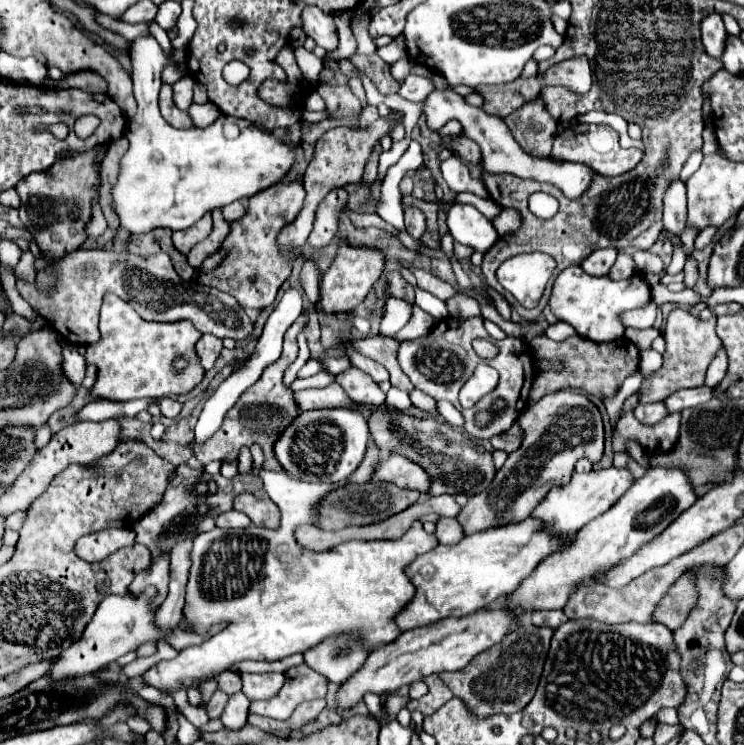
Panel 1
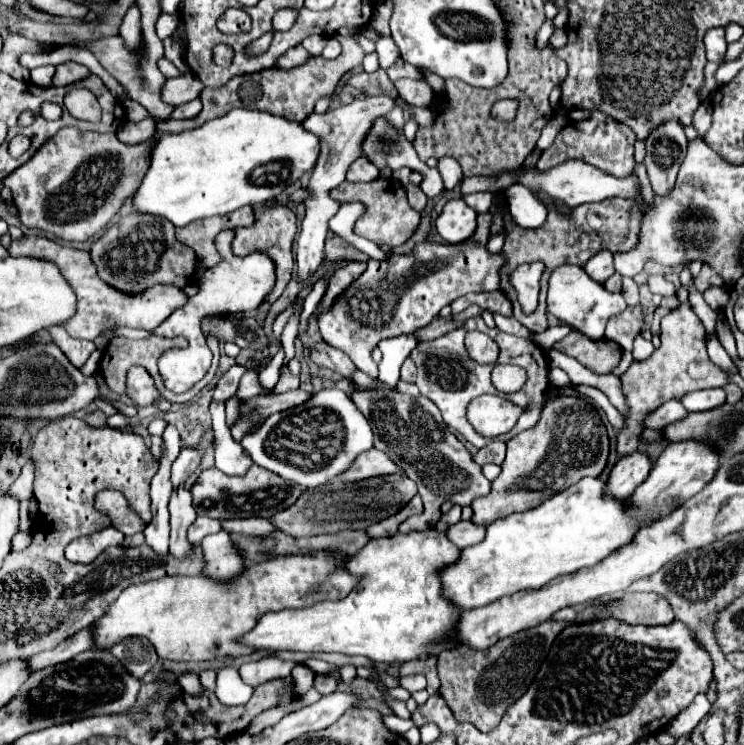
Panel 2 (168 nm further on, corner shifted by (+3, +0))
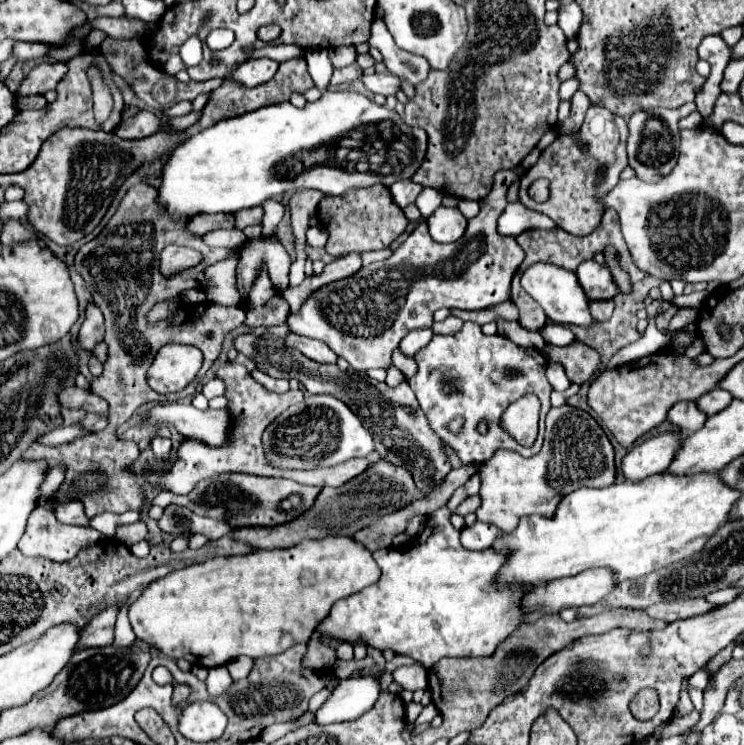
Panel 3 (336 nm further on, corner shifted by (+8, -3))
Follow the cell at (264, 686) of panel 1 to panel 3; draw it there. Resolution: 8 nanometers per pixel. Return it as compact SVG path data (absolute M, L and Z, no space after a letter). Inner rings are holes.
M235 658L233 662L227 664L229 674L233 676L233 680L247 678L247 674L251 672L251 666L253 666L253 660L251 660L251 658Z

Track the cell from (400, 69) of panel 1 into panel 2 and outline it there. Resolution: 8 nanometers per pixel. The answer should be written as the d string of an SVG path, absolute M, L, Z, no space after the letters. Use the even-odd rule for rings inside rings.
M380 37L380 39L378 39L378 43L376 43L376 53L378 53L378 57L380 57L380 67L382 67L382 69L392 67L392 65L400 59L398 47L392 43L390 37Z

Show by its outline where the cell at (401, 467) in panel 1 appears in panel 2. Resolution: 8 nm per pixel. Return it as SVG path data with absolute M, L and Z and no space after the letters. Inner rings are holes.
M370 449L364 455L360 455L352 467L348 471L344 471L340 475L342 481L360 481L360 479L368 479L368 477L378 477L378 475L394 475L396 471L402 471L396 463L392 463L392 459L388 459L388 455L384 455L378 449Z

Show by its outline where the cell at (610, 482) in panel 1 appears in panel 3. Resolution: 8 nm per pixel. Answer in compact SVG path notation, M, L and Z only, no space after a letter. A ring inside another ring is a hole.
M661 432L643 444L629 450L623 458L623 474L627 480L639 482L647 476L661 474L669 468L679 446L683 442L681 432Z

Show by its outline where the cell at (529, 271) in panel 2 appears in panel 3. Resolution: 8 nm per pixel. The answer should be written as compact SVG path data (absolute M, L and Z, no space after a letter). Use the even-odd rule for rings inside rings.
M533 264L528 267L520 280L522 288L533 296L533 300L543 308L549 320L557 324L579 324L589 326L593 324L593 318L589 314L589 300L573 272L567 272L563 268L557 268L553 264Z

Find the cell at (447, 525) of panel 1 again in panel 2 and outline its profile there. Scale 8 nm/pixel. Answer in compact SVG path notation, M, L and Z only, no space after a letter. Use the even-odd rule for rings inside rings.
M458 521L448 527L448 539L452 543L456 543L456 547L460 547L460 549L480 543L484 539L484 535L486 535L486 527L474 525L472 521Z

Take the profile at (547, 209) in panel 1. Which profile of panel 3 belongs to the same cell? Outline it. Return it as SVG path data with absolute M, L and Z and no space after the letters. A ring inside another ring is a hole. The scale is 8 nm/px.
M521 202L509 204L509 206L503 210L503 214L499 216L499 226L497 226L499 234L519 236L521 232L533 230L533 228L551 230L551 228L555 228L555 224L551 222L551 218L541 216L541 214L535 214L533 210L527 210Z

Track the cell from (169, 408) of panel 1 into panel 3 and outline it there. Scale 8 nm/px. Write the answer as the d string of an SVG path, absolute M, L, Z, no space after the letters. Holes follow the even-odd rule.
M157 436L157 438L151 440L151 450L153 450L157 460L165 460L171 454L171 448L173 448L173 444L171 444L169 438L159 438Z

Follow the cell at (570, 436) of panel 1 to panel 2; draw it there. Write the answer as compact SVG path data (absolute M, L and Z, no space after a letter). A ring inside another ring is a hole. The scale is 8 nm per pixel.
M568 395L552 397L546 403L544 411L540 413L540 423L536 423L536 427L532 431L522 431L520 435L516 435L508 441L508 451L506 451L506 459L502 463L502 471L492 481L490 493L486 497L472 501L472 511L474 511L472 521L486 527L486 525L494 523L496 519L502 519L516 511L526 511L530 507L540 505L544 499L566 489L570 483L576 483L580 477L598 477L602 473L602 469L606 467L608 449L610 449L610 445L608 445L606 427L602 425L598 411L588 401L584 401L580 397L568 397Z

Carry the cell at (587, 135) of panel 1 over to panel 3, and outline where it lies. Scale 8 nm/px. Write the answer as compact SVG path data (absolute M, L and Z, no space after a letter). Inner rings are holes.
M591 106L581 126L579 138L573 140L571 136L557 136L555 142L541 152L539 162L531 170L527 170L525 176L521 176L519 190L521 202L529 210L549 216L559 228L575 236L591 234L599 226L601 216L605 212L601 198L611 188L615 188L615 184L619 182L619 174L623 172L623 168L627 168L625 142L627 142L627 122L615 114L609 114L609 110L603 106ZM577 142L585 142L589 150L587 152L579 150ZM535 174L545 174L545 178L551 182L549 200L541 204L527 194L529 186L537 180Z

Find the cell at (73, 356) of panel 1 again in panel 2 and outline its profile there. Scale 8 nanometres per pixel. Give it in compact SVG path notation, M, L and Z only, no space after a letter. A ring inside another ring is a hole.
M94 351L94 353L88 357L88 361L80 367L80 371L82 371L84 375L92 375L92 373L98 369L98 361L100 361L100 357L102 357L102 351Z

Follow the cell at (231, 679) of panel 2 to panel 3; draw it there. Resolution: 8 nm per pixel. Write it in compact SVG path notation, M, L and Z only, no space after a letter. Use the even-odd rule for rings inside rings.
M219 666L219 668L211 668L209 670L209 676L207 676L207 688L209 688L209 694L211 696L219 696L223 694L229 686L231 686L233 678L229 674L229 670L225 666Z

